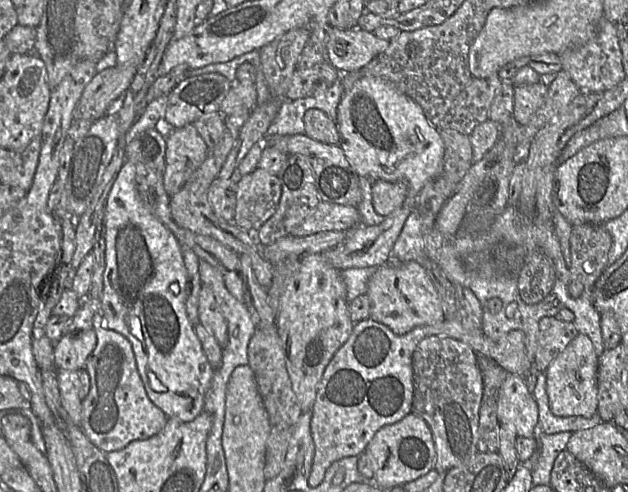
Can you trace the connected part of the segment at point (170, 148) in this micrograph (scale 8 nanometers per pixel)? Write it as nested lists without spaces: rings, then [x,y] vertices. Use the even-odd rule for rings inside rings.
[[[194,124],[171,129],[167,136],[165,172],[163,177],[164,188],[170,197],[174,196],[183,187],[192,174],[203,163],[206,155],[207,148],[205,142],[199,135]]]

